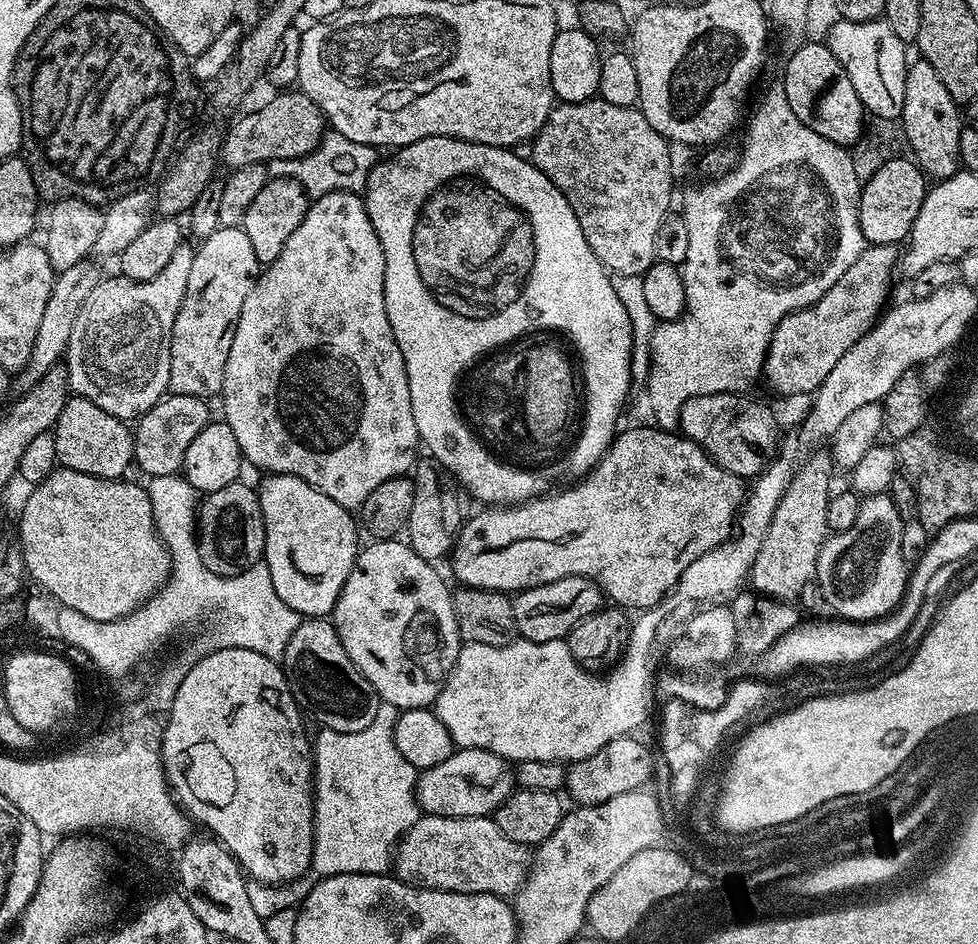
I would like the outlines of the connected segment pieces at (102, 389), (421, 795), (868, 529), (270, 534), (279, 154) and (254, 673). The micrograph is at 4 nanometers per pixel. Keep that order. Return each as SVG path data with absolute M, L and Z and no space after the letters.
M181 246L174 250L174 258L162 271L149 280L125 280L119 274L101 279L90 290L78 310L74 326L70 331L70 342L66 353L68 386L75 395L94 402L106 414L125 422L135 422L145 416L169 391L170 382L170 338L174 330L174 318L178 318L178 306L186 294L186 281L190 278L193 249Z
M462 748L453 751L446 762L423 769L416 777L416 800L421 813L430 816L487 816L517 787L511 763L490 750Z
M888 492L865 495L854 526L831 533L818 554L815 583L841 620L877 620L892 612L908 584L909 569L902 558L904 520L890 497Z
M268 474L263 479L258 484L266 534L262 562L270 570L270 582L274 582L278 598L301 618L327 617L356 561L357 521L349 509L338 506L334 498L326 498L302 478Z
M284 90L268 100L257 112L248 112L222 136L219 163L228 170L251 164L267 165L274 160L293 160L315 150L326 134L322 110L307 94L299 90Z
M218 648L214 652L201 655L199 659L200 661L189 672L185 671L181 675L176 692L170 697L172 709L168 712L168 720L163 721L164 737L160 743L164 777L168 780L168 787L171 788L173 796L176 797L176 803L199 827L201 824L202 827L212 831L209 833L232 853L232 857L240 863L241 869L253 881L269 886L287 886L293 880L301 879L312 867L312 843L314 842L312 740L310 732L308 736L307 730L304 729L303 718L305 717L302 715L302 709L292 697L288 680L284 677L283 667L277 661L245 648Z

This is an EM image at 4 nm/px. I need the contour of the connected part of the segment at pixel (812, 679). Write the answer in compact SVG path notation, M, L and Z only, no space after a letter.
M917 615L914 622L910 622L910 630L906 630L903 638L896 644L878 650L878 654L866 658L863 664L807 667L805 670L789 672L788 675L779 678L784 684L784 688L780 688L780 692L768 692L768 688L764 688L764 692L760 692L760 696L764 696L764 700L768 700L768 712L779 714L788 711L789 708L797 708L802 702L813 700L819 696L841 696L847 692L861 692L867 688L873 688L907 666L931 628L932 624L926 624L924 618Z

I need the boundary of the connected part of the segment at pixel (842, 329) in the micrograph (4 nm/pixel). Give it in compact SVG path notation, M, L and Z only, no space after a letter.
M868 244L846 269L846 274L842 274L818 302L782 318L772 335L768 357L764 359L762 376L765 381L768 379L769 386L780 396L807 397L815 393L822 382L826 382L826 374L838 366L838 358L842 358L858 338L865 336L885 311L888 291L892 288L892 271L895 273L897 268L897 245Z

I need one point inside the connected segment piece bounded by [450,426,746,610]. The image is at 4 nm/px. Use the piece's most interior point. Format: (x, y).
(655, 501)

